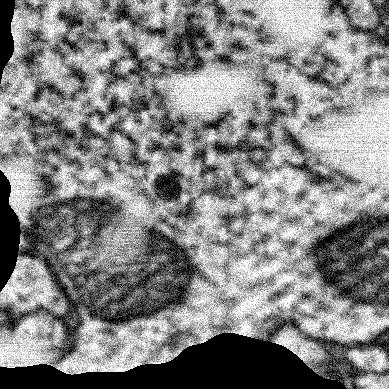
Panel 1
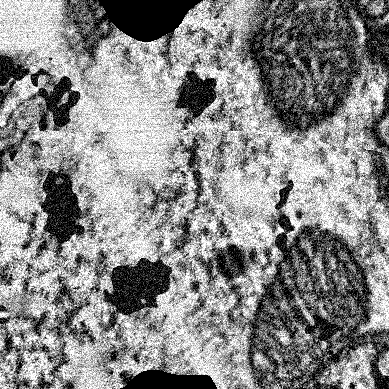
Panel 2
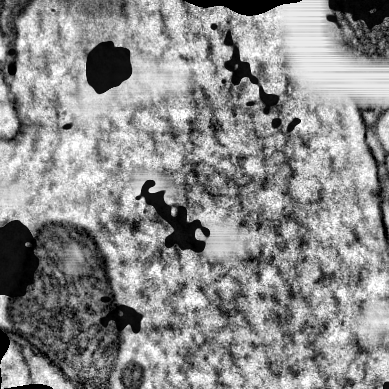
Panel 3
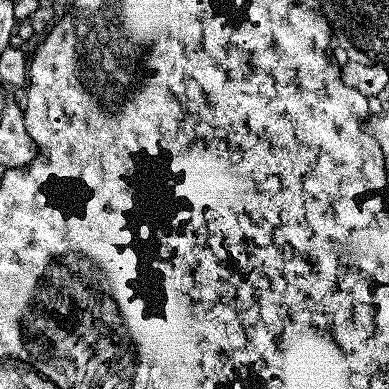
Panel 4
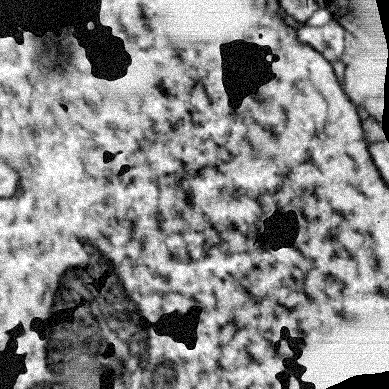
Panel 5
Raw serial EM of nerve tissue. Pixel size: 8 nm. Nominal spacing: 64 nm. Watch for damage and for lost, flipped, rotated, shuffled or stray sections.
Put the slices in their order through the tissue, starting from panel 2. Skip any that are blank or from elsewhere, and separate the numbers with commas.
2, 1, 4, 5, 3

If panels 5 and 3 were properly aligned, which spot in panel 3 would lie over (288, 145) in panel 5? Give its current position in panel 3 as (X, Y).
(302, 182)

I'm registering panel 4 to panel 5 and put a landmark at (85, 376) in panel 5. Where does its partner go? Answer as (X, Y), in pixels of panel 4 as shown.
(52, 360)

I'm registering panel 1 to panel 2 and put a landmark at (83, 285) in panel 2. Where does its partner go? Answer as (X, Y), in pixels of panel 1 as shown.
(141, 46)

